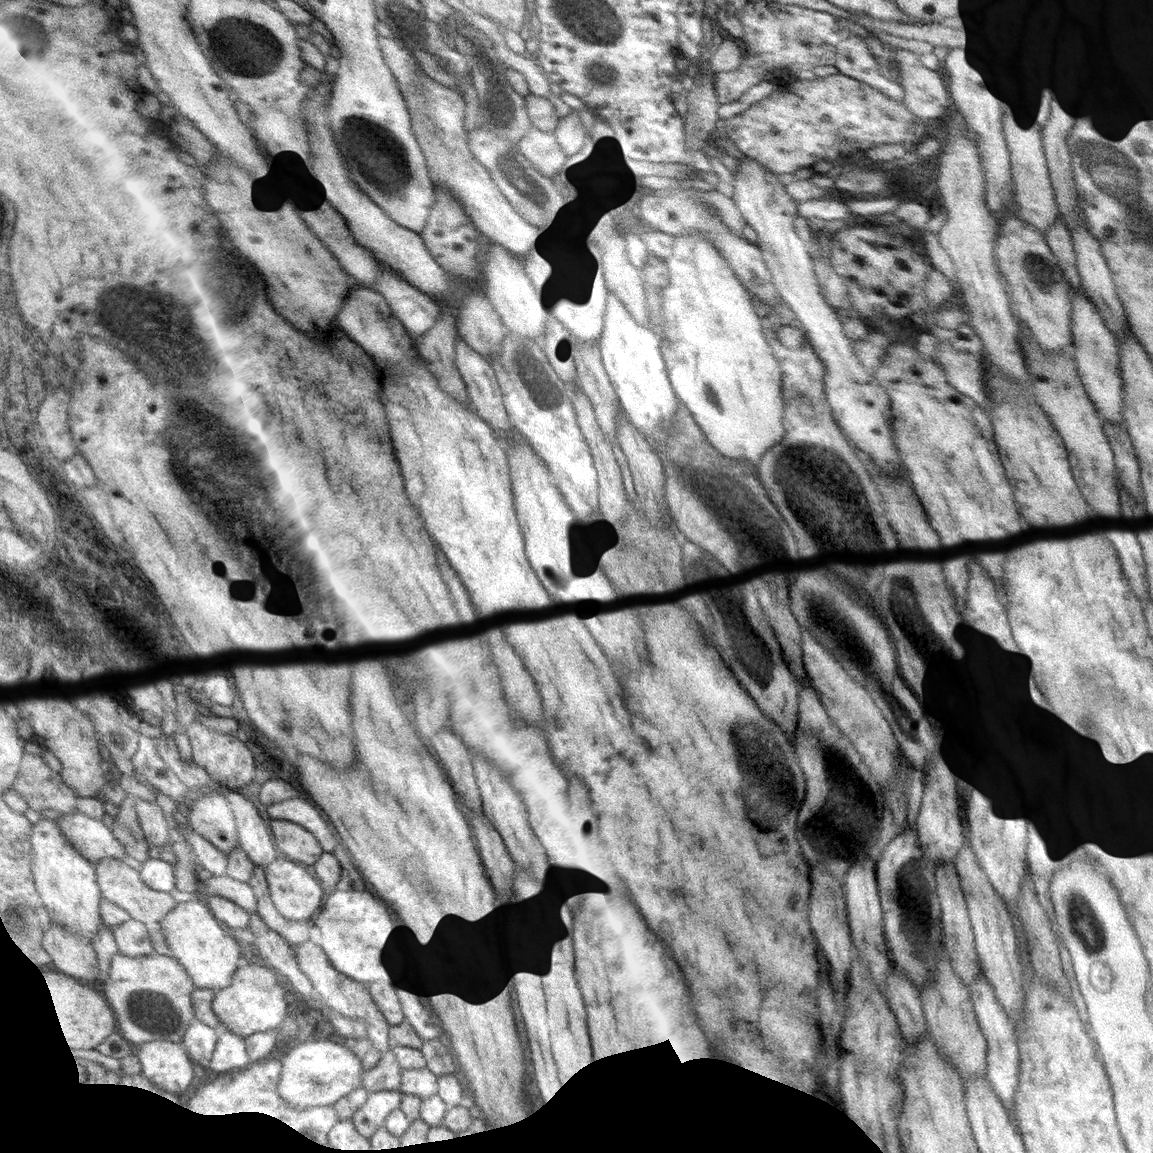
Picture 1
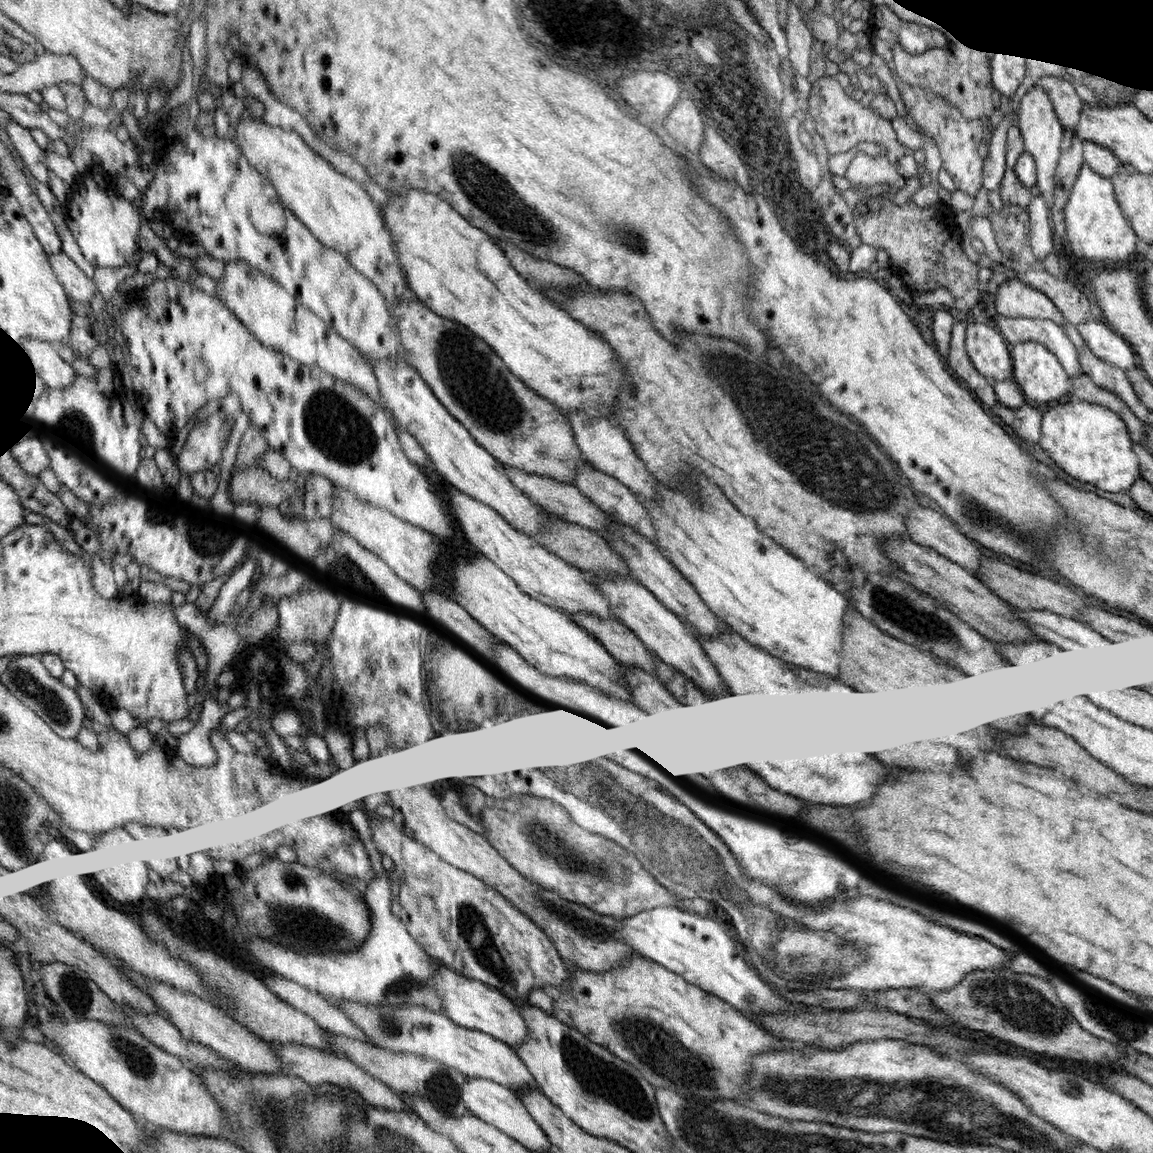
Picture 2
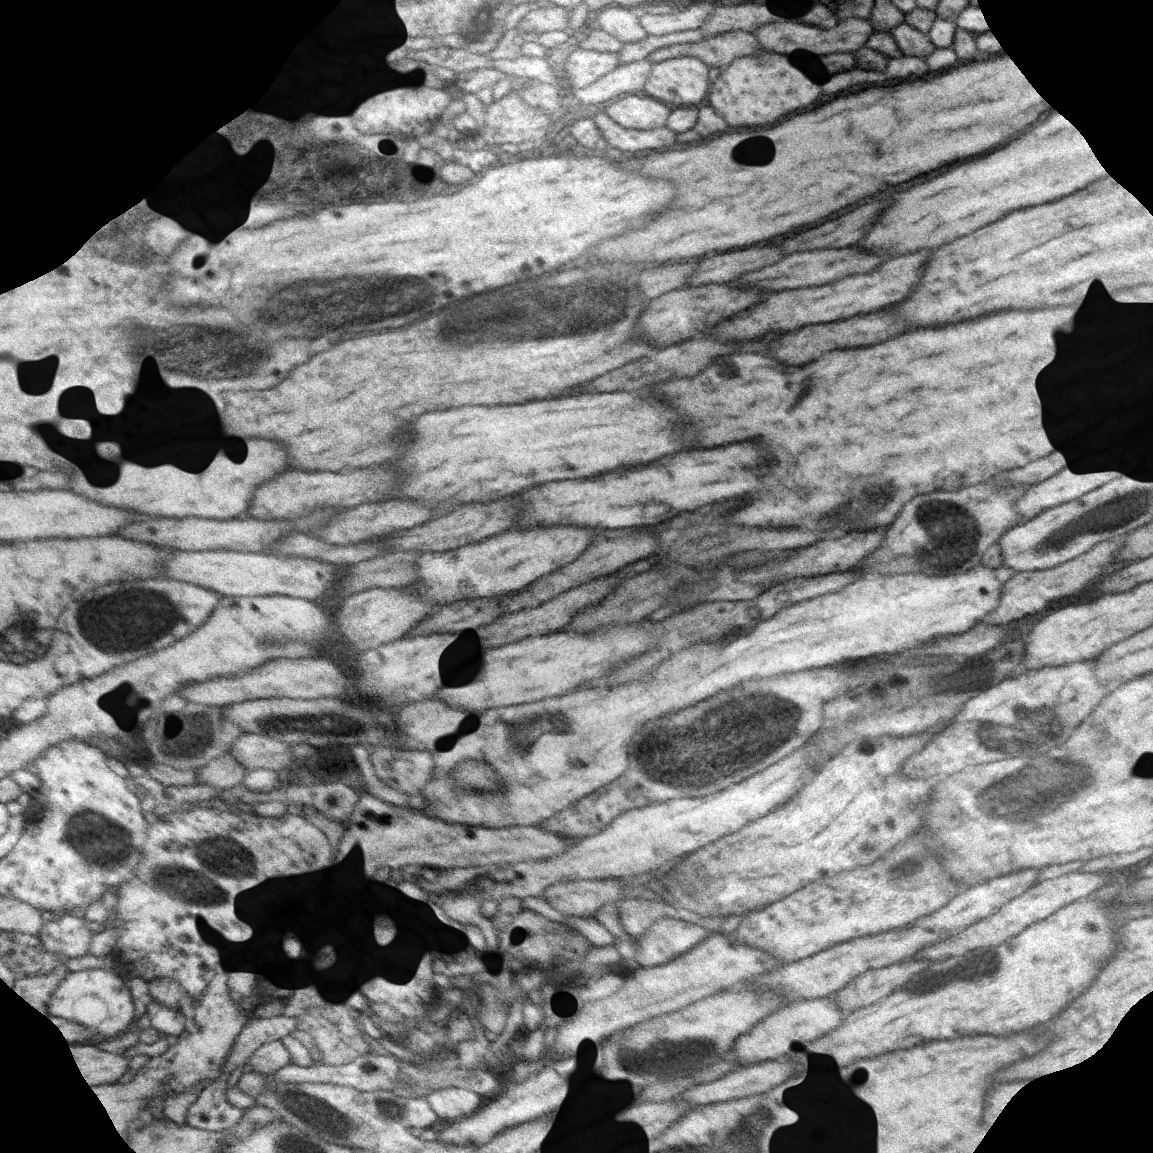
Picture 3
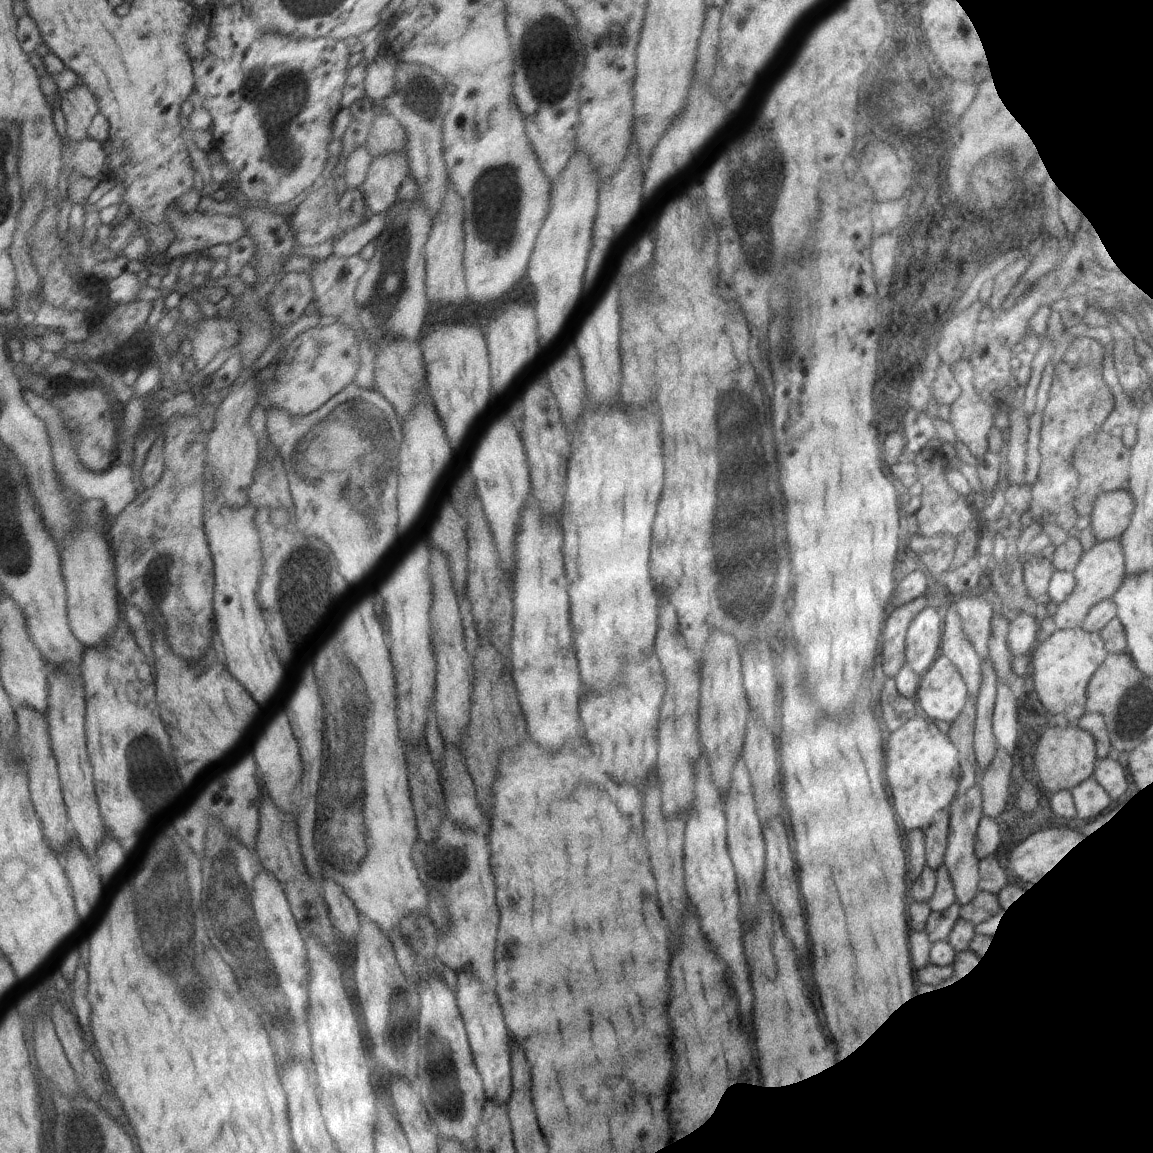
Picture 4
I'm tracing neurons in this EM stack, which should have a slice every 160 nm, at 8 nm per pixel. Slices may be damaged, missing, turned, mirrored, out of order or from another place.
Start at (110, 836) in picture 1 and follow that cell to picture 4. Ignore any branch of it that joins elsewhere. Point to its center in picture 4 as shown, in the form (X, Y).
(1112, 511)

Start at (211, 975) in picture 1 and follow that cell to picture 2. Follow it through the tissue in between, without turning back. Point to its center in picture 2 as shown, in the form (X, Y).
(1096, 227)

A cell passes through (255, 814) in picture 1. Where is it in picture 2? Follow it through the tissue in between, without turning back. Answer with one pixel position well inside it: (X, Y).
(1013, 328)

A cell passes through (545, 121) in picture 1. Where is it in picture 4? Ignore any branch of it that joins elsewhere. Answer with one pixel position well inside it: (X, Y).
(387, 135)

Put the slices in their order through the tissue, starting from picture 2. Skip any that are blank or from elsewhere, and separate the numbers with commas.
2, 4, 3, 1

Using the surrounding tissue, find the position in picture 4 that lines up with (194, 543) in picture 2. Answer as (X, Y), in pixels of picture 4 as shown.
(266, 157)

